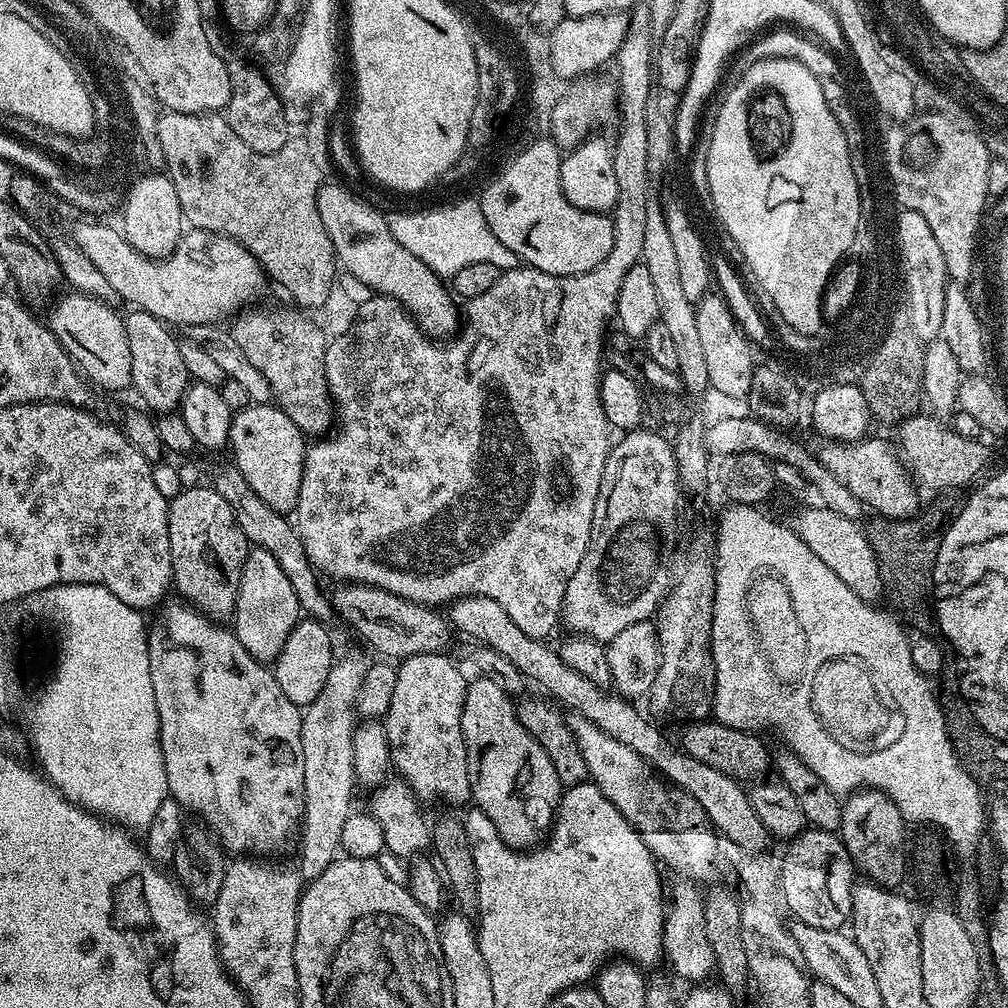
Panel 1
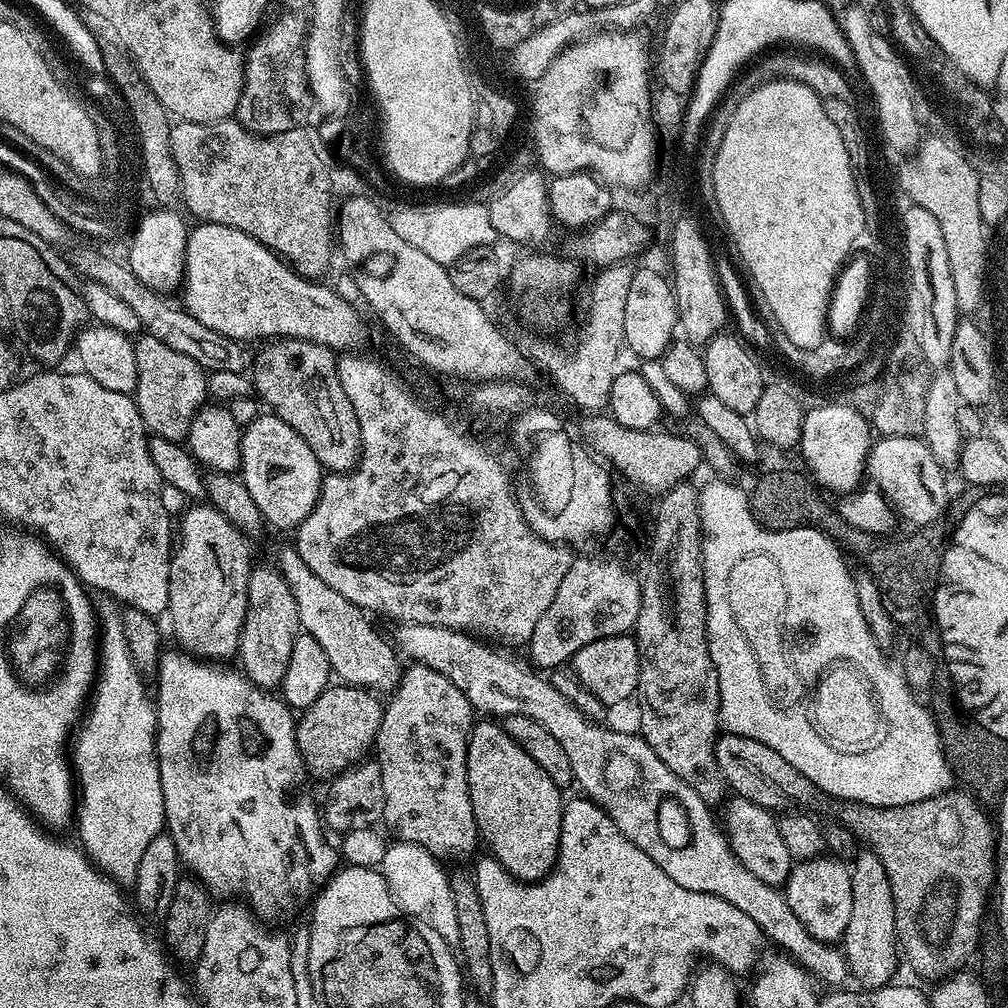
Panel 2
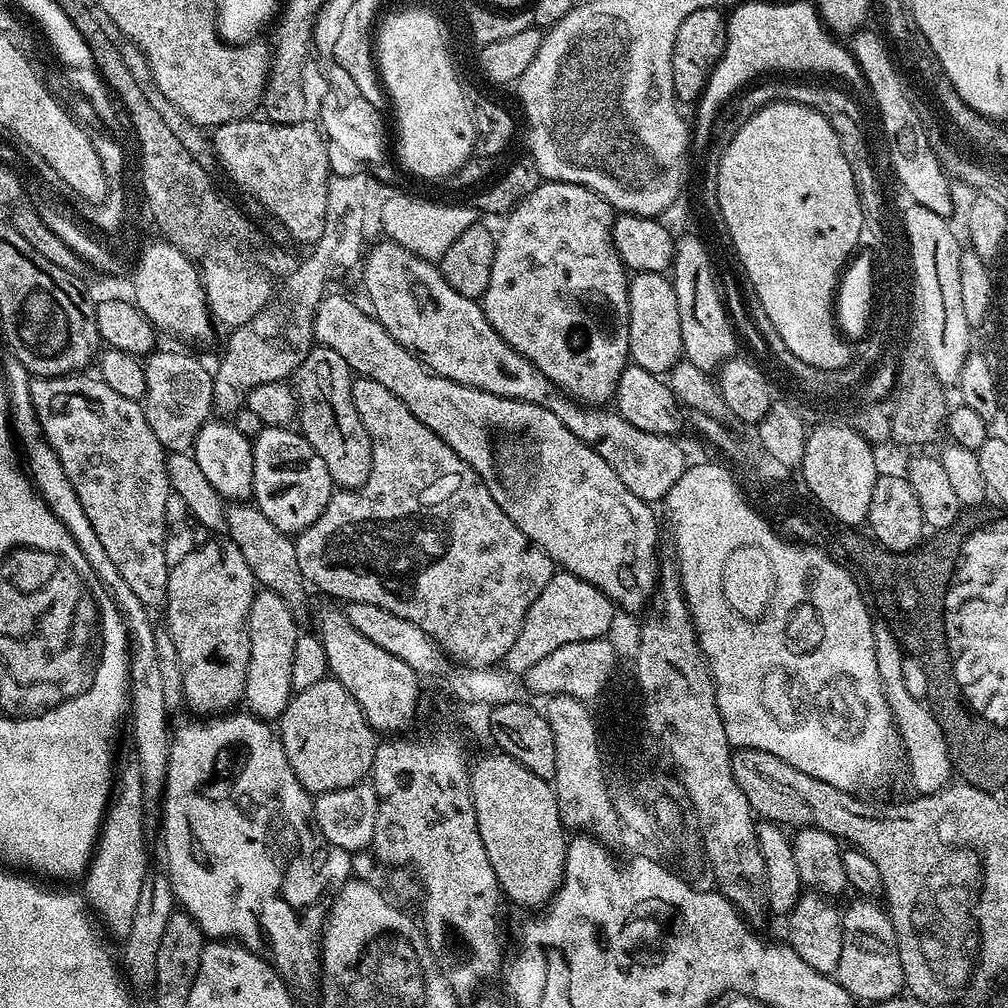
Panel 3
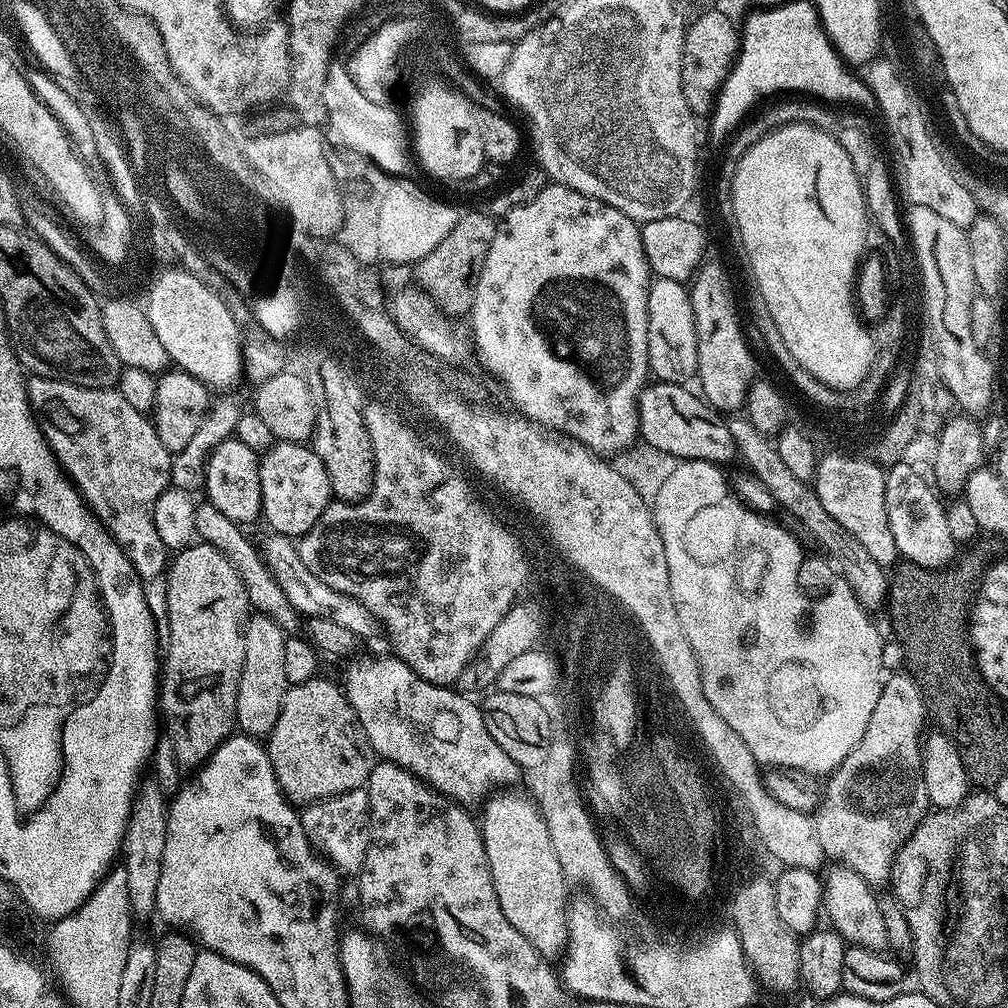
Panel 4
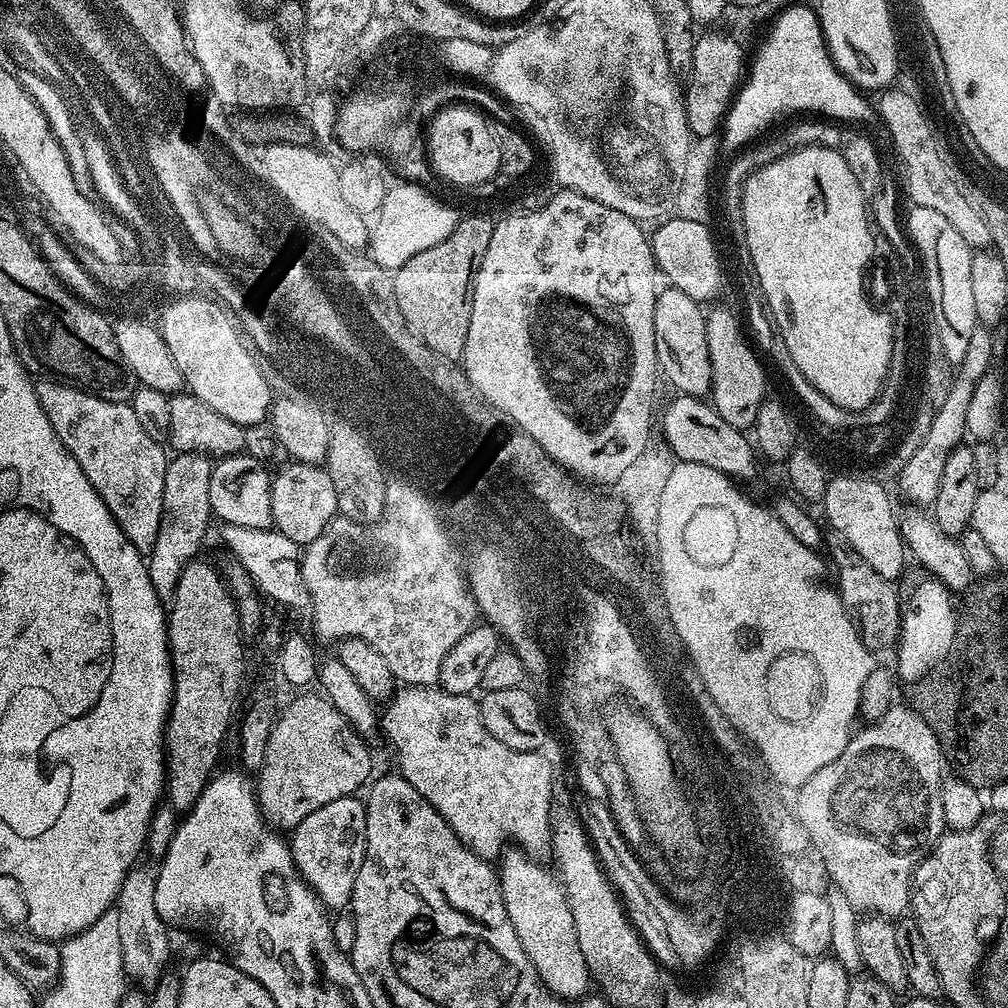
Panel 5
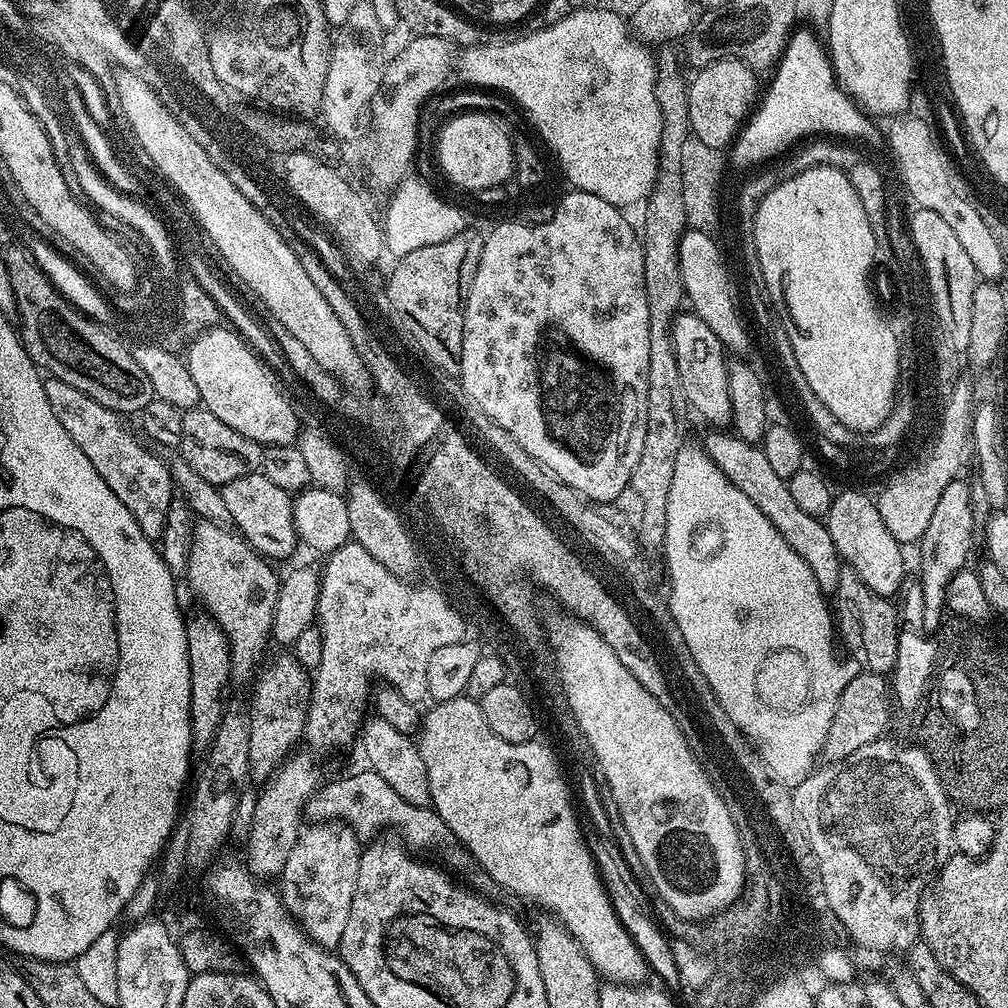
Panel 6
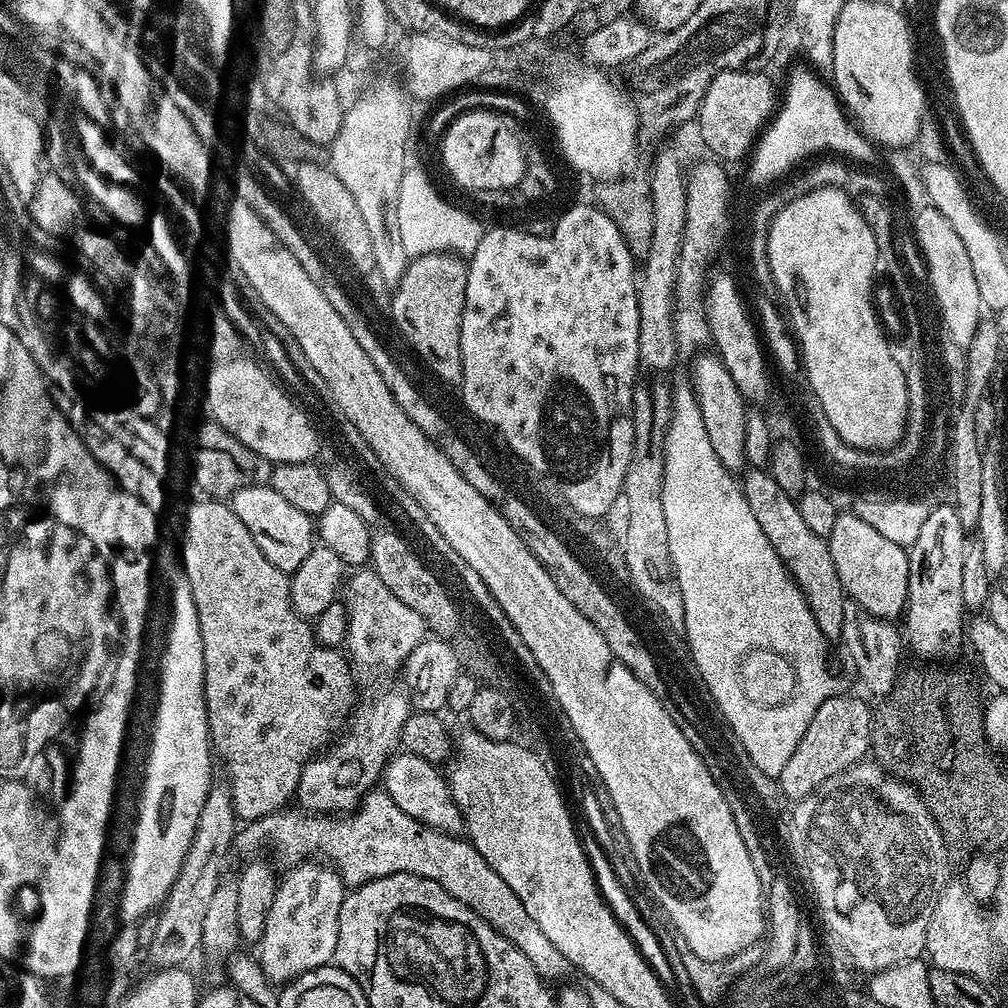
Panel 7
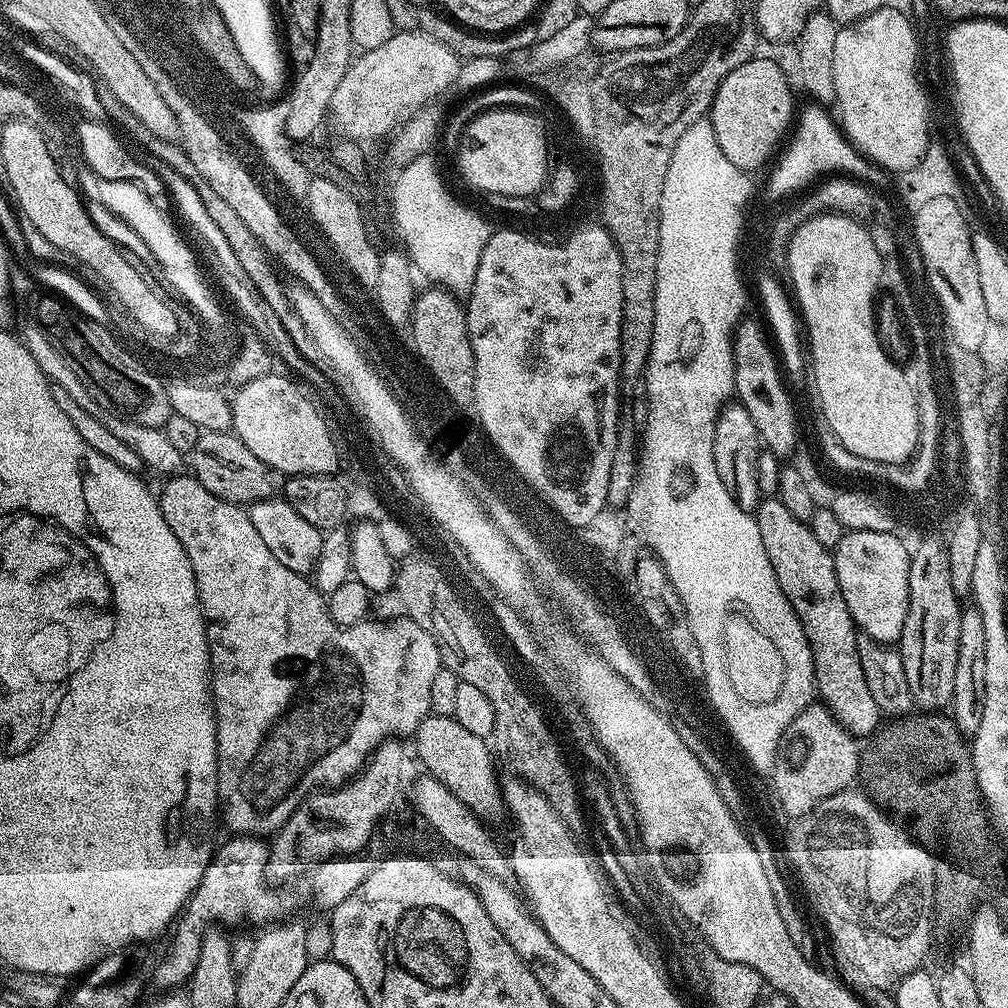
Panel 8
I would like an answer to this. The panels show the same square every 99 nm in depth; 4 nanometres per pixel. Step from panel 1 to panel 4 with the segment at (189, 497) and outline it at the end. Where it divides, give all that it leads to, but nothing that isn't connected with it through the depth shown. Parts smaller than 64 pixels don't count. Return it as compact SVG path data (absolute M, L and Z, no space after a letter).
M192 542L177 551L166 569L166 579L170 634L162 660L158 706L163 719L164 716L166 718L166 735L174 742L181 769L195 770L201 764L208 763L214 750L218 750L218 746L233 735L237 727L235 704L238 702L239 679L242 678L246 658L244 632L250 617L250 605L246 586L242 586L242 578L230 564L230 558L203 542Z

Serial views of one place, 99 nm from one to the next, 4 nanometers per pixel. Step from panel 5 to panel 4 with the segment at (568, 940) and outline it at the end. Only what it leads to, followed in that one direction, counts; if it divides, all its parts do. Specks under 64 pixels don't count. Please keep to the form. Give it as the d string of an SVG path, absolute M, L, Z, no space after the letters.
M496 790L483 801L484 820L479 821L480 836L484 840L486 858L490 866L490 874L494 882L494 894L498 894L498 906L502 906L502 914L506 914L506 922L518 930L538 950L541 956L559 957L568 947L568 896L569 881L562 870L562 862L558 862L558 854L554 854L554 842L550 842L550 830L542 818L536 801L531 795L523 796L516 790Z

